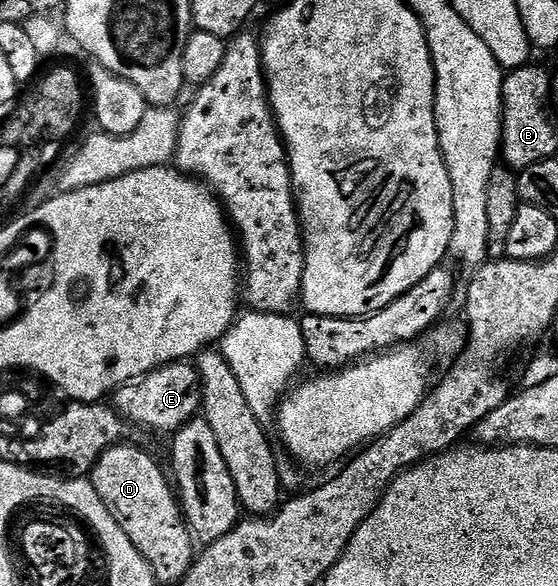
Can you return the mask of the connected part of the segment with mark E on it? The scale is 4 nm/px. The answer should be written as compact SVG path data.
M192 362L163 364L139 382L125 384L114 396L116 411L129 425L141 424L144 428L154 428L158 432L168 432L167 434L175 434L184 424L197 419L203 403L204 391L200 389L200 373Z

